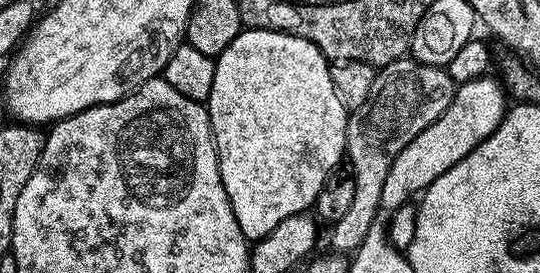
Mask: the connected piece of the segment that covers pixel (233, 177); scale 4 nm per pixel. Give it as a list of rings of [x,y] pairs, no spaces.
[[[242,28],[236,39],[215,58],[215,83],[211,83],[211,95],[207,102],[209,126],[213,132],[213,146],[217,148],[217,170],[221,176],[223,187],[227,191],[227,199],[231,203],[231,211],[235,211],[235,219],[239,223],[239,231],[243,231],[246,241],[252,243],[260,237],[266,237],[283,219],[296,213],[306,212],[316,202],[319,191],[325,180],[334,172],[337,164],[342,164],[345,152],[345,128],[349,122],[349,113],[343,107],[335,87],[331,83],[330,62],[321,54],[319,47],[302,37],[290,33],[280,33],[274,29]]]

